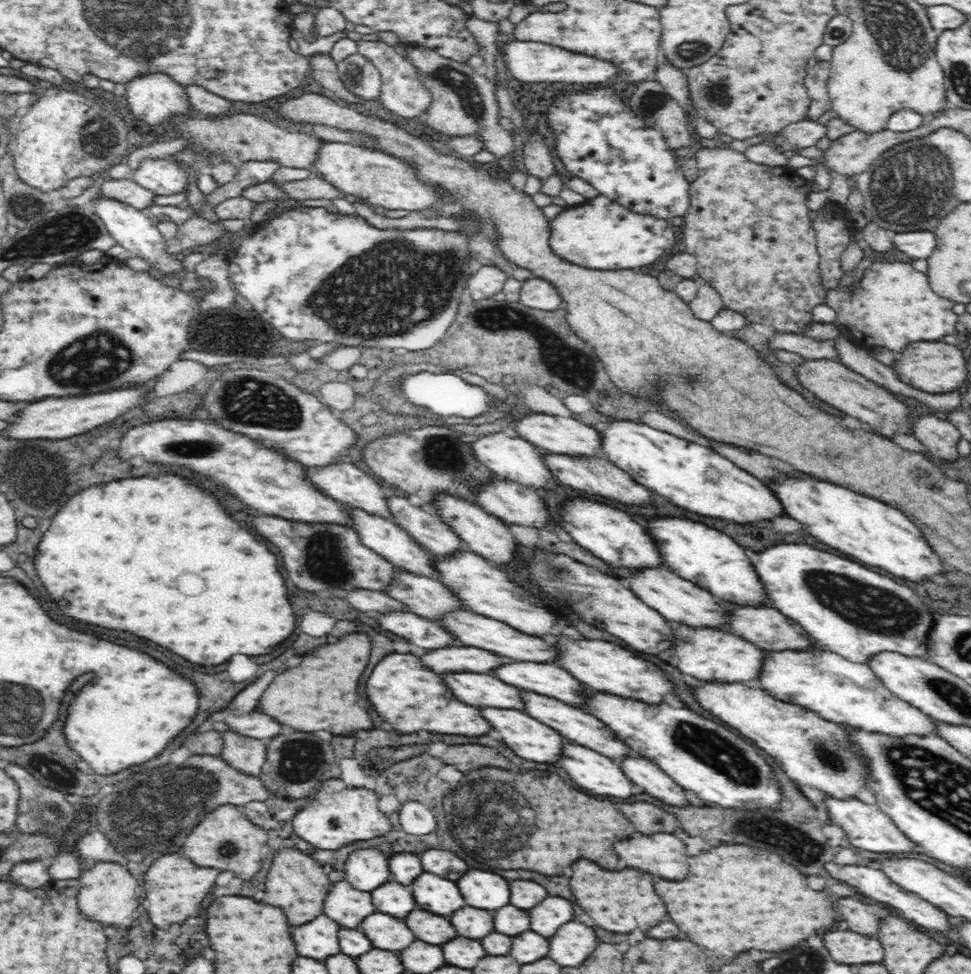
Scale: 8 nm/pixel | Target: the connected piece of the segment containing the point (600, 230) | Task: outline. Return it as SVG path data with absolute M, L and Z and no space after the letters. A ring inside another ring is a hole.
M598 196L578 207L567 206L548 220L550 249L574 265L592 270L621 270L646 266L676 249L675 226L651 214L640 214Z

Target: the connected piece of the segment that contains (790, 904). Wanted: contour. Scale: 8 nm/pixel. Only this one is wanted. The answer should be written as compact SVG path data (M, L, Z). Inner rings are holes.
M724 844L690 856L690 874L680 884L656 882L654 886L680 930L698 946L722 950L722 956L736 956L750 948L778 952L796 946L816 930L830 930L834 922L830 898L812 890L806 876L782 856L768 854L750 846Z

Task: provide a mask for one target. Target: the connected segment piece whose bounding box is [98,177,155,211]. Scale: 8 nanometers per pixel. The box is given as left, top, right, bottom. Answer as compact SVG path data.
M108 179L99 186L100 197L116 199L118 202L125 202L138 210L146 211L152 204L155 194L147 188L140 186L133 179Z

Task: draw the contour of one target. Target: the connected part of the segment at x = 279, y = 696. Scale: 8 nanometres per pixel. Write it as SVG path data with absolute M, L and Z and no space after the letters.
M362 632L346 634L340 642L318 648L300 666L272 680L260 698L260 710L300 732L328 730L332 734L352 734L354 730L372 728L372 718L360 704L362 698L358 694L358 682L368 664L370 650L372 642Z

